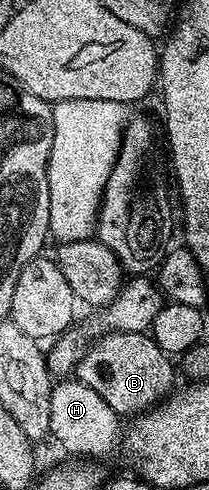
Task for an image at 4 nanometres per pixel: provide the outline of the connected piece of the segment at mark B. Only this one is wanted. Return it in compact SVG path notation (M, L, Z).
M105 333L96 338L95 341L89 345L88 350L84 352L80 357L80 361L76 365L74 370L75 380L82 382L86 387L90 387L91 390L96 391L98 395L105 400L106 403L114 409L119 415L125 415L125 413L132 413L131 415L139 415L152 408L153 405L157 404L161 399L167 398L168 394L173 392L174 384L172 385L172 367L174 371L174 365L170 362L169 354L166 354L160 350L158 343L154 343L154 339L148 333Z

